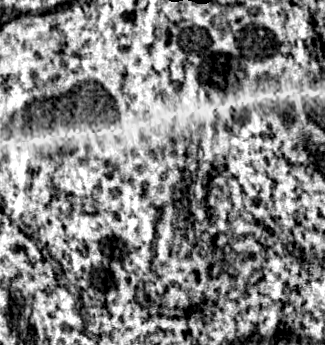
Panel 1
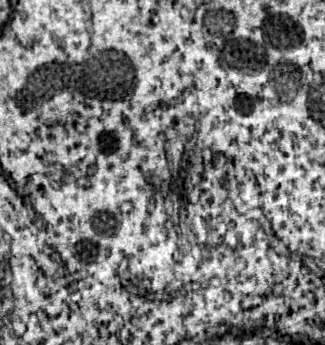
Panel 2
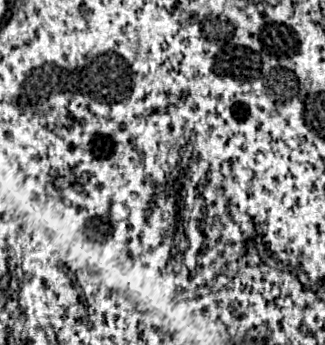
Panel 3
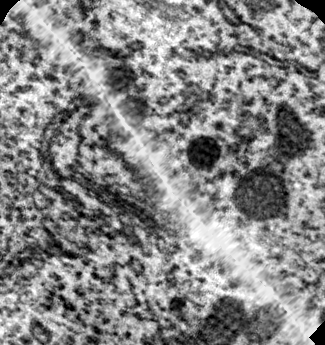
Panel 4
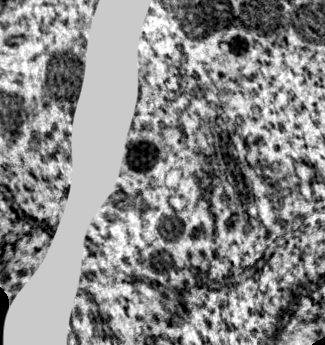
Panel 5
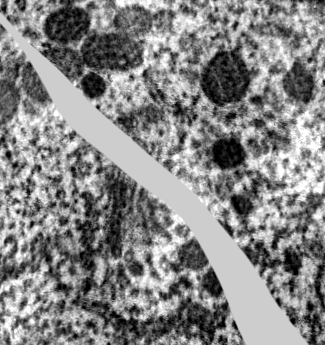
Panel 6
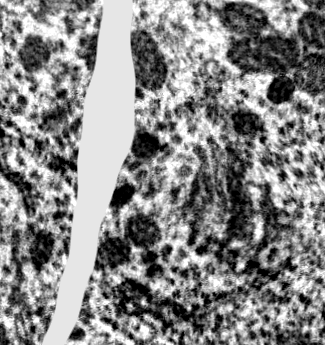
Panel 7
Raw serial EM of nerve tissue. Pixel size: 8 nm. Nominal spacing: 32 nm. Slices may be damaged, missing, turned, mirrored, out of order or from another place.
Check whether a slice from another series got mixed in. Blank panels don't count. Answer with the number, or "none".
none

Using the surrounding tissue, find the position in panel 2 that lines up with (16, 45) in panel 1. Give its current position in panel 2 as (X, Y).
(44, 8)

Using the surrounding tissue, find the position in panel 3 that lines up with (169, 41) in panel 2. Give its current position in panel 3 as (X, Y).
(167, 47)

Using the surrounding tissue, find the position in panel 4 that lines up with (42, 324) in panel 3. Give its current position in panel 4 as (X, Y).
(97, 1)

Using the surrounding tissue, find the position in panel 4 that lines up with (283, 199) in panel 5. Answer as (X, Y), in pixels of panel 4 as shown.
(65, 208)

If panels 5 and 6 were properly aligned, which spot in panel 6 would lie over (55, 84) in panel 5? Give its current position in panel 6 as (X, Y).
(240, 86)

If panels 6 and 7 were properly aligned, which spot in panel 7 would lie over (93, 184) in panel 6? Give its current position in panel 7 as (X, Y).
(258, 171)

